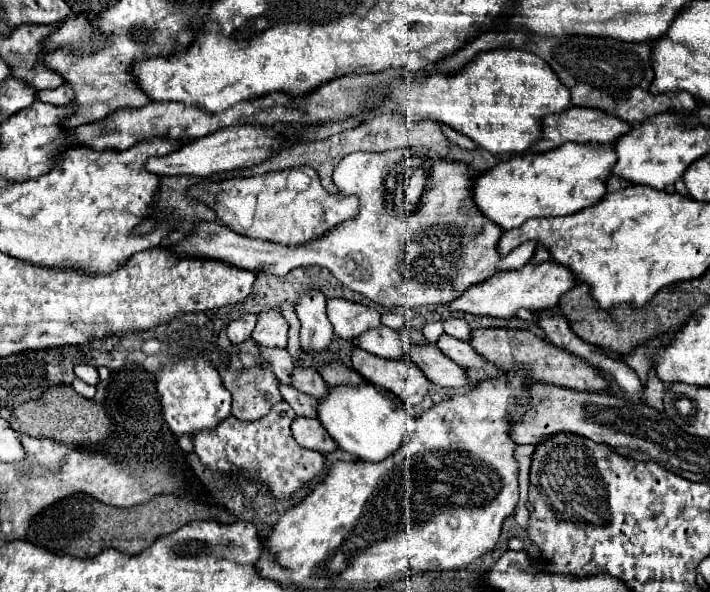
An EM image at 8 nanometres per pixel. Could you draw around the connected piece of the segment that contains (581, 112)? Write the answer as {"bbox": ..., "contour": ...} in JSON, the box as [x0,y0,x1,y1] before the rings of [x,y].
{"bbox":[530,106,632,152],"contour":[[[572,106],[570,110],[564,110],[560,114],[546,114],[542,118],[542,138],[530,148],[530,152],[548,152],[548,150],[558,148],[558,146],[562,146],[566,142],[576,142],[576,144],[588,144],[588,142],[612,144],[622,134],[626,134],[630,128],[632,128],[630,124],[620,122],[618,118],[612,118],[612,114],[604,114],[602,110]]]}

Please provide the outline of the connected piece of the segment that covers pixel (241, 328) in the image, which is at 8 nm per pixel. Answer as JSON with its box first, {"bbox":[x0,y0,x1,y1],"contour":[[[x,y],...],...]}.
{"bbox":[228,314,256,344],"contour":[[[246,314],[234,322],[228,324],[228,338],[232,344],[242,344],[246,338],[250,338],[250,332],[254,330],[256,324],[256,316],[254,314]]]}

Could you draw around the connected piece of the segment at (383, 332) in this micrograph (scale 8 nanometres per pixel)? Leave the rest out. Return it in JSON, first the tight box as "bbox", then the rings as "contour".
{"bbox":[358,326,406,358],"contour":[[[378,326],[376,330],[368,330],[358,336],[360,348],[368,350],[370,354],[382,356],[382,358],[404,358],[404,346],[406,340],[400,336],[398,330]]]}

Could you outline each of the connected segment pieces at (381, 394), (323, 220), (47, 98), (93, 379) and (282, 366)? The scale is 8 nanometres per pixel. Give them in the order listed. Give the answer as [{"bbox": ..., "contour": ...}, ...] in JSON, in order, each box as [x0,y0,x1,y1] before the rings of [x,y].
[{"bbox":[316,382,414,462],"contour":[[[368,382],[364,386],[328,386],[326,396],[318,400],[316,418],[342,450],[368,462],[380,462],[396,452],[400,442],[414,430],[414,420],[406,414],[400,398]]]},{"bbox":[190,166,358,246],"contour":[[[310,166],[266,172],[262,176],[250,178],[230,178],[220,182],[202,180],[200,184],[190,188],[190,196],[208,204],[218,214],[218,218],[234,232],[248,238],[260,238],[288,246],[320,238],[320,234],[352,218],[358,210],[356,196],[328,194],[322,188],[316,170]]]},{"bbox":[36,84,76,106],"contour":[[[64,84],[56,90],[40,90],[36,96],[36,100],[46,102],[46,104],[54,104],[54,106],[66,106],[66,104],[74,102],[74,98],[76,96],[74,96],[74,90],[70,84]]]},{"bbox":[74,364,98,386],"contour":[[[76,364],[76,366],[74,366],[74,374],[76,374],[76,378],[84,380],[86,384],[92,384],[92,386],[98,384],[98,372],[96,372],[96,368],[90,366],[90,364]]]},{"bbox":[258,346,294,384],"contour":[[[258,346],[258,352],[262,356],[262,364],[268,366],[276,374],[276,378],[280,378],[282,384],[290,384],[290,374],[294,368],[290,352],[288,350],[272,350],[272,348],[264,348],[264,346]]]}]

